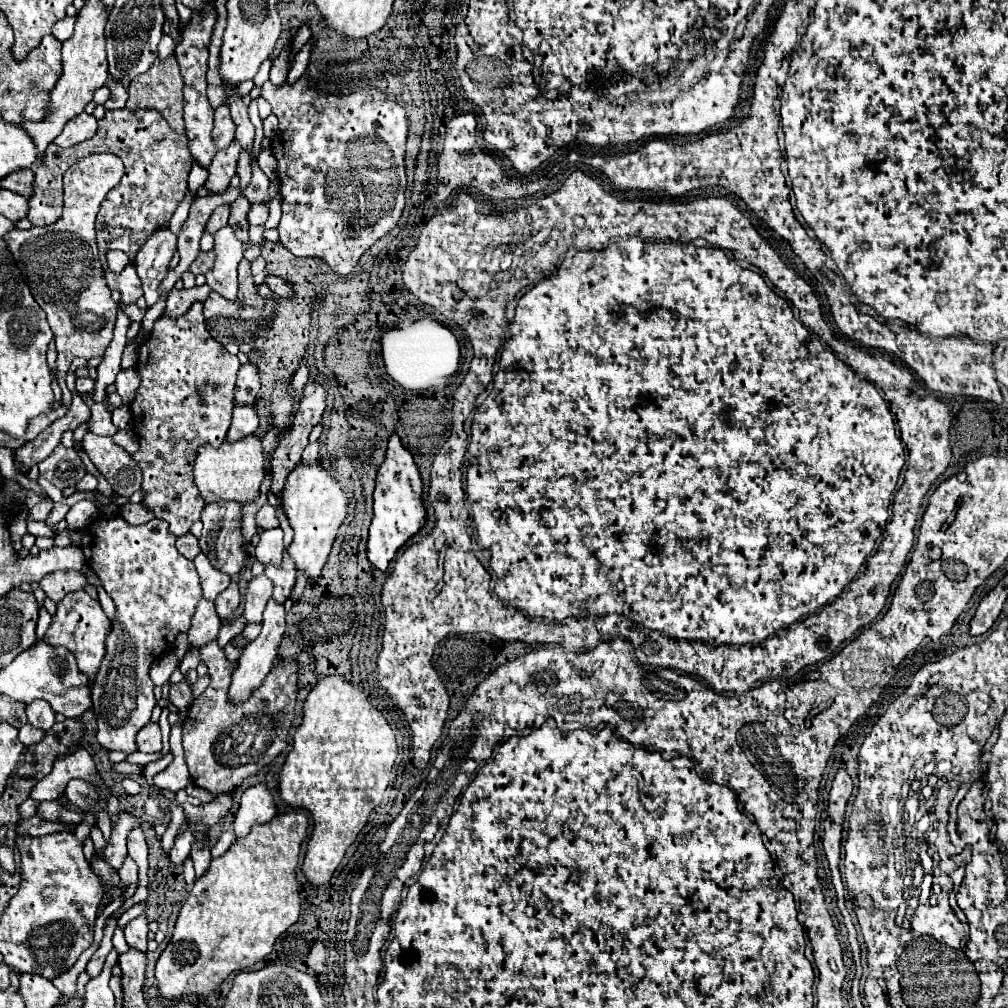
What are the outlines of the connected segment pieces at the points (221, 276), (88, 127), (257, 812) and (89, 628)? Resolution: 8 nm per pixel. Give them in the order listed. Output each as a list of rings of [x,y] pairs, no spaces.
[[[230,226],[220,228],[214,234],[214,252],[216,252],[216,262],[212,270],[206,274],[206,284],[222,294],[226,300],[238,302],[238,282],[236,282],[236,268],[240,260],[244,258],[244,248],[242,242],[236,238],[234,230]]]
[[[82,112],[66,122],[62,134],[54,140],[54,144],[62,146],[62,148],[70,148],[84,140],[90,140],[94,136],[94,132],[96,132],[96,118]]]
[[[266,784],[250,786],[240,798],[238,814],[234,820],[236,838],[246,836],[252,826],[266,824],[274,816],[276,816],[276,802],[274,802],[274,796],[270,794],[270,790],[266,788]]]
[[[76,590],[76,592],[70,592],[62,602],[58,602],[56,616],[52,618],[52,624],[44,636],[44,642],[50,646],[66,646],[70,652],[74,652],[80,670],[90,680],[94,680],[106,652],[104,640],[108,632],[110,632],[110,620],[104,614],[100,602],[90,598],[84,590]]]

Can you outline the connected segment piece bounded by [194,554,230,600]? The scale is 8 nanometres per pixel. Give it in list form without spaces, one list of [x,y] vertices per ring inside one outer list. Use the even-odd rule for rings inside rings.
[[[204,554],[194,558],[194,564],[196,564],[196,572],[200,576],[200,586],[204,590],[204,598],[206,600],[216,600],[216,596],[228,588],[230,576],[216,574],[216,570],[208,564]]]

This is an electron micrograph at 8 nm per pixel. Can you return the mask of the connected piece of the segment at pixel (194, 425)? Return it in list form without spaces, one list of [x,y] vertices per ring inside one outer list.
[[[198,302],[184,316],[178,316],[178,318],[162,316],[154,324],[152,336],[140,346],[136,370],[142,382],[134,402],[130,404],[132,416],[136,420],[138,442],[140,442],[140,450],[134,454],[134,460],[144,474],[142,490],[146,490],[146,496],[142,504],[148,510],[152,510],[156,518],[166,520],[174,536],[186,534],[190,526],[196,520],[200,520],[200,512],[206,506],[206,502],[202,500],[194,484],[196,450],[204,444],[220,446],[226,440],[226,432],[230,428],[230,418],[234,408],[234,386],[236,386],[238,368],[240,368],[238,356],[232,356],[230,352],[226,352],[226,348],[220,342],[216,342],[206,330],[202,304]]]

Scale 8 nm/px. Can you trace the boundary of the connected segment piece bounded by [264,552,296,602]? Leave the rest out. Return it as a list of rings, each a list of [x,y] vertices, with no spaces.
[[[284,552],[282,564],[266,566],[264,574],[274,582],[274,600],[284,602],[290,596],[292,586],[296,582],[296,568],[294,568],[294,560],[290,560],[290,554]]]

